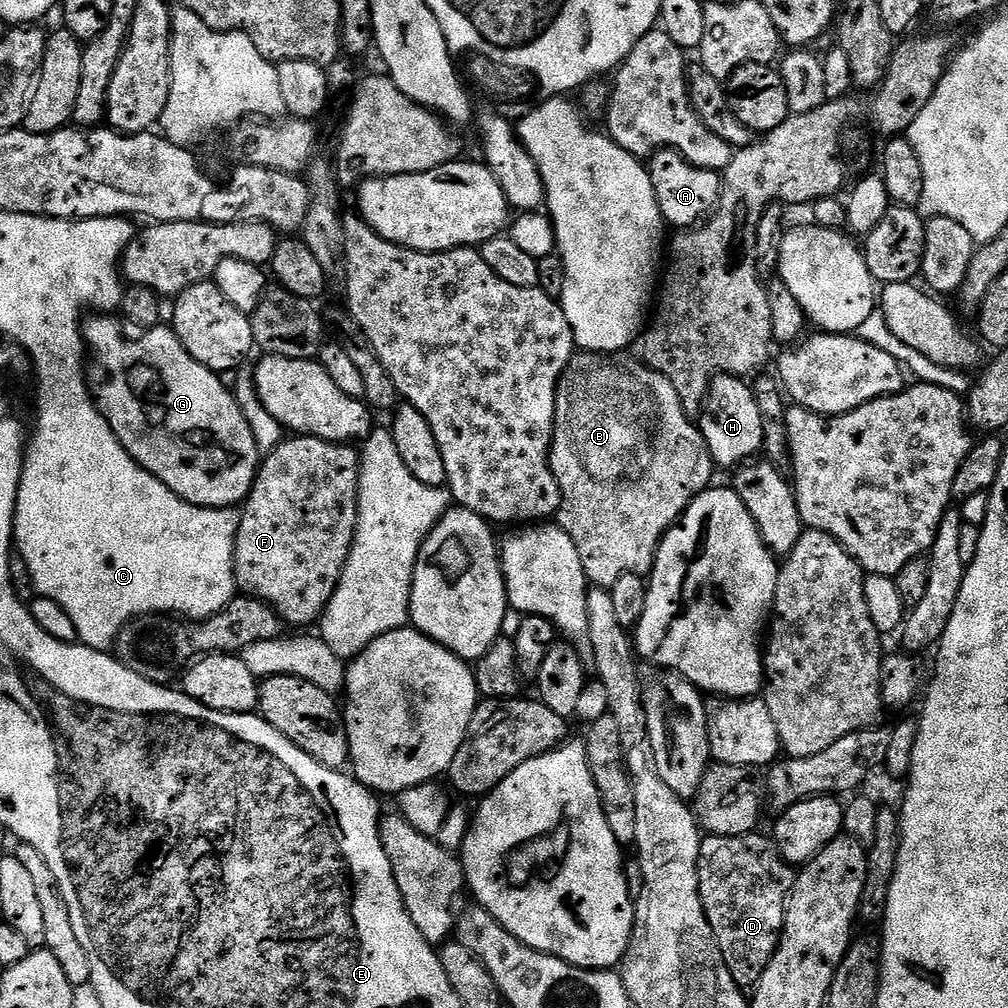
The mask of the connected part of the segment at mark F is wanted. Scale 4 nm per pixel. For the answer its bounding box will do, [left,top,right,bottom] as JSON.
[236,435,360,625]

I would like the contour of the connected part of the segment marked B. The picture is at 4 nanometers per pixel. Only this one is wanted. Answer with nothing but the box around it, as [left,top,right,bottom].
[548,351,713,589]

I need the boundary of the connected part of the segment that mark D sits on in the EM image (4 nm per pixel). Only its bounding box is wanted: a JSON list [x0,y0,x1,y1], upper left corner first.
[698,834,794,990]

